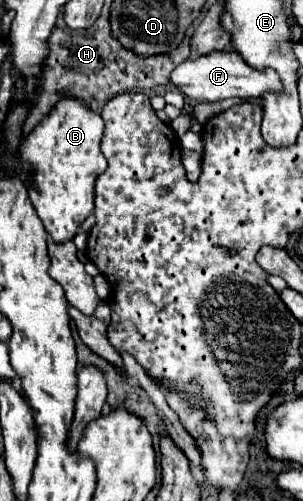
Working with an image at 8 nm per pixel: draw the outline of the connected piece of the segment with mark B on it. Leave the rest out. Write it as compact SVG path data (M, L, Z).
M63 97L21 141L19 175L23 175L23 181L29 185L29 197L39 219L57 243L73 239L77 227L93 211L95 181L99 173L107 169L107 159L101 153L101 135L101 115L87 109L87 105L75 97Z

